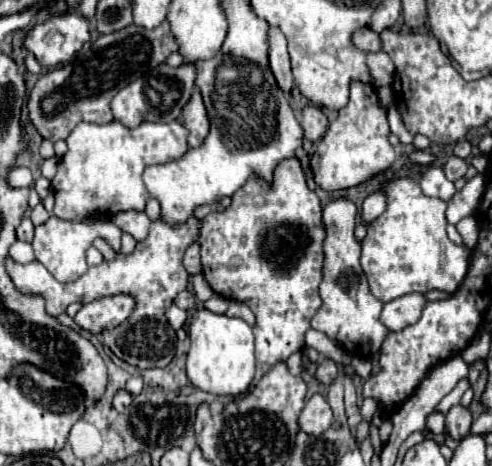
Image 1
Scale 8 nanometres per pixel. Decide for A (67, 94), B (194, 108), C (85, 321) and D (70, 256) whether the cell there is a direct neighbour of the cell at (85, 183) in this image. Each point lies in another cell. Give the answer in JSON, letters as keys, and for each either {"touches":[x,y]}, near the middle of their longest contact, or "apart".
{"A":{"touches":[88,122]},"B":{"touches":[187,131]},"C":"apart","D":{"touches":[66,220]}}

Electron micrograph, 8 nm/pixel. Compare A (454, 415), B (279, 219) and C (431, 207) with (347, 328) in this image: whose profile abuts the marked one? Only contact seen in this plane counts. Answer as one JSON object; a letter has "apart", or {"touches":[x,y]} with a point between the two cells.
{"A":"apart","B":{"touches":[322,265]},"C":{"touches":[367,277]}}

